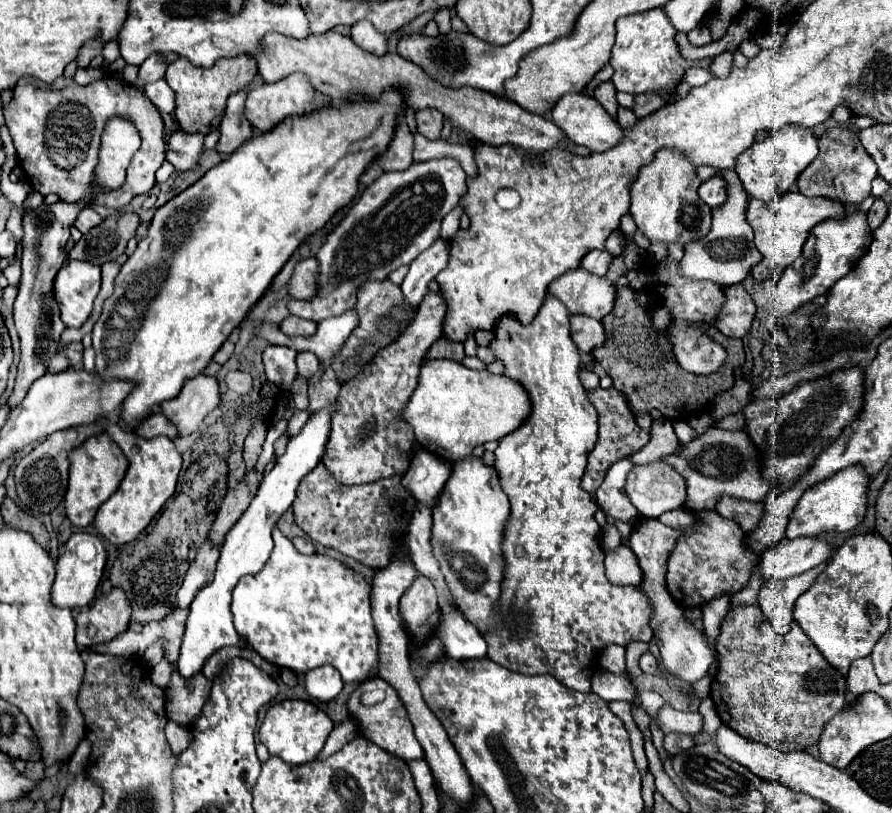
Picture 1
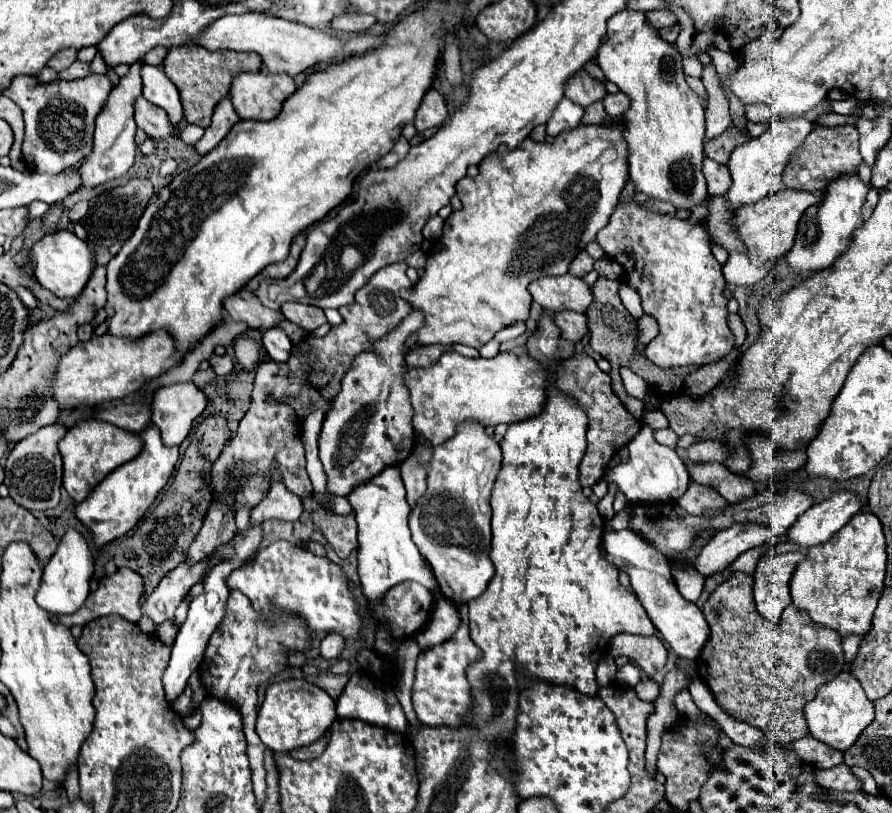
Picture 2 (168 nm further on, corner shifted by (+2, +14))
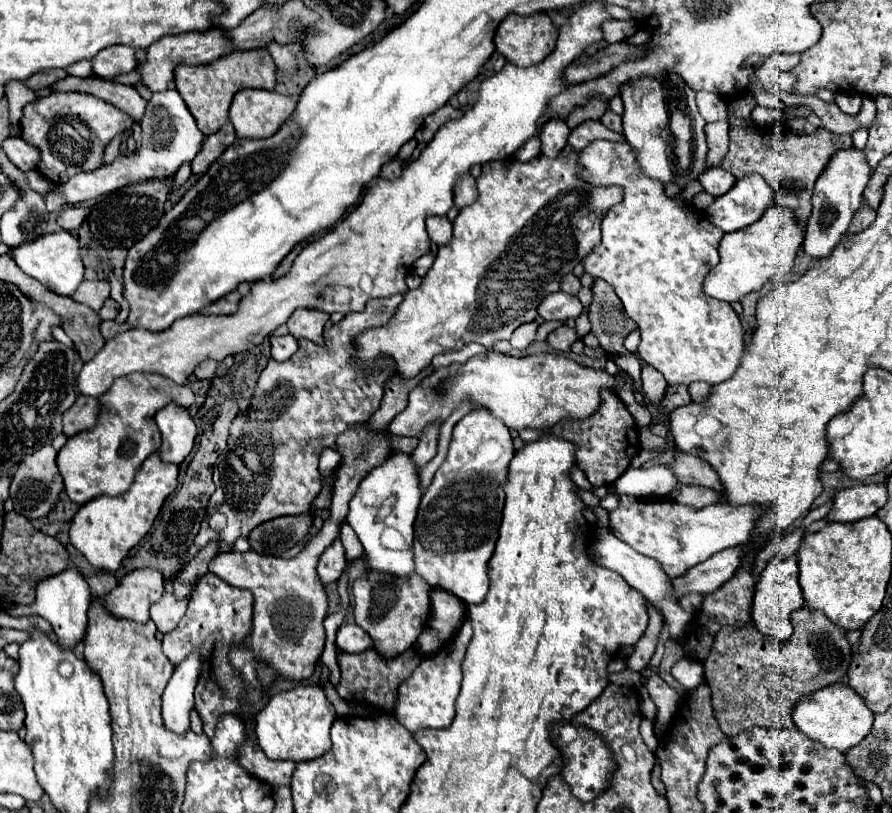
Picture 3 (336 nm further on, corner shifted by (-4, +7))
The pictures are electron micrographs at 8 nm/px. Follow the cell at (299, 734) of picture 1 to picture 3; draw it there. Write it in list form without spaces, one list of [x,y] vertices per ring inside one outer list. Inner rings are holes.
[[[295,686],[271,696],[269,704],[255,718],[255,734],[261,750],[273,760],[305,762],[323,756],[331,748],[329,730],[335,722],[335,708],[325,698],[321,686]]]

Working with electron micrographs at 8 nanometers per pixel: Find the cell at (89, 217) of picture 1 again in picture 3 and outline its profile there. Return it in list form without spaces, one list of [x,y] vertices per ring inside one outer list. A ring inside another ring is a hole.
[[[67,206],[63,212],[57,216],[57,224],[63,230],[77,230],[85,218],[85,210],[81,206]]]

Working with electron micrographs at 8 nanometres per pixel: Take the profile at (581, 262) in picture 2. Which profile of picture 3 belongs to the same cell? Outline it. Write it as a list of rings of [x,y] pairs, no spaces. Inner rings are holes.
[[[573,274],[563,276],[563,280],[561,280],[561,290],[563,290],[563,292],[567,292],[567,294],[577,294],[579,288],[581,288],[581,284],[579,284],[579,280],[577,280]]]

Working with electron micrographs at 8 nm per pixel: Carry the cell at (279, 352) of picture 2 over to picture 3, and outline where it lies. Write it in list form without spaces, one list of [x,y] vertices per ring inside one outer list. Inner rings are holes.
[[[291,334],[271,336],[271,356],[279,362],[291,358],[297,352],[297,340]]]

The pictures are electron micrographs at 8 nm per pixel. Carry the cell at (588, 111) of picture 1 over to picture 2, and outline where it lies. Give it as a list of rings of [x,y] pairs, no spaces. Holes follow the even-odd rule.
[[[563,97],[561,103],[557,105],[553,117],[547,121],[547,135],[559,135],[561,131],[575,129],[581,125],[581,119],[585,115],[585,107],[573,103],[571,99]]]

